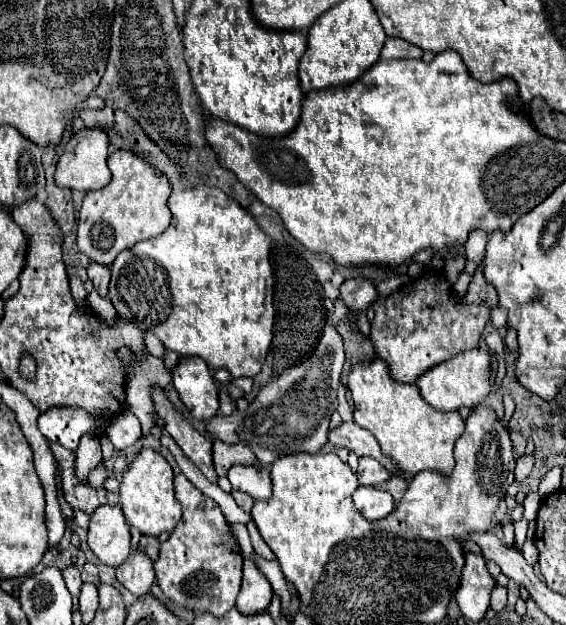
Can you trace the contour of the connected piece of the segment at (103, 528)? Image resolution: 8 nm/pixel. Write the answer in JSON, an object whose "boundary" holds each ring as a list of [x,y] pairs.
{"boundary":[[[105,504],[93,512],[87,530],[87,544],[103,564],[111,568],[123,564],[131,552],[129,540],[129,524],[125,522],[119,504]]]}

